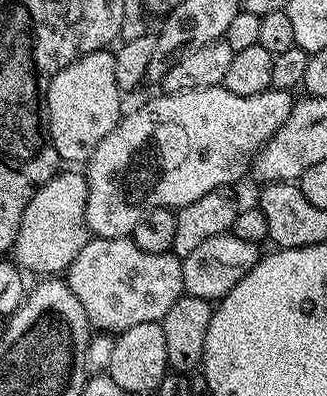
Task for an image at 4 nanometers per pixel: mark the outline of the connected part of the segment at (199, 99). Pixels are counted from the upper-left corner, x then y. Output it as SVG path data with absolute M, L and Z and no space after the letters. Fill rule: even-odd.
M222 86L195 88L185 92L159 94L132 113L121 115L120 121L98 142L98 150L88 159L88 198L86 222L93 237L117 239L131 237L138 218L155 208L177 209L210 194L215 188L228 188L235 180L249 175L253 160L290 118L292 92L269 90L253 96L230 94Z

